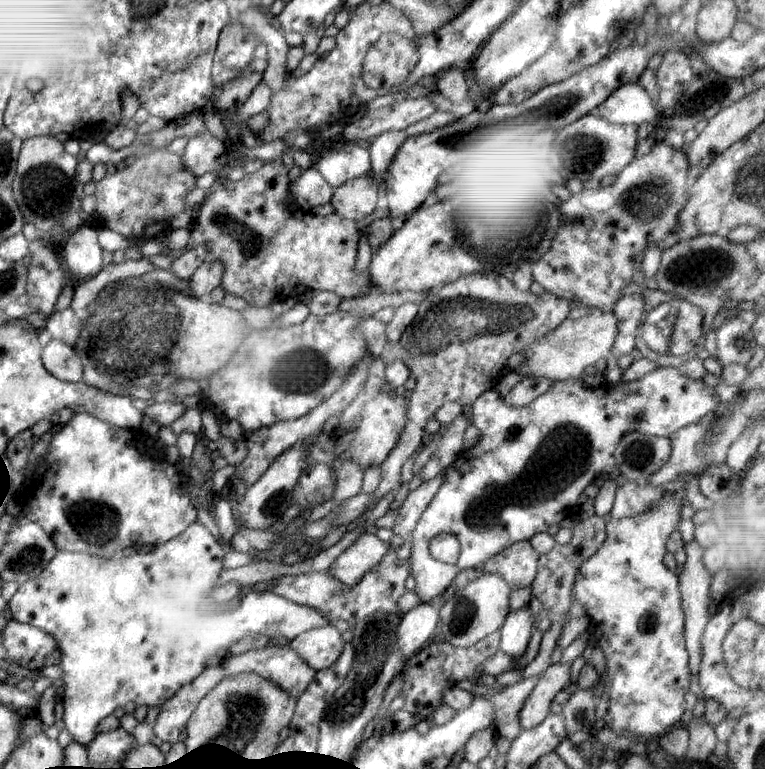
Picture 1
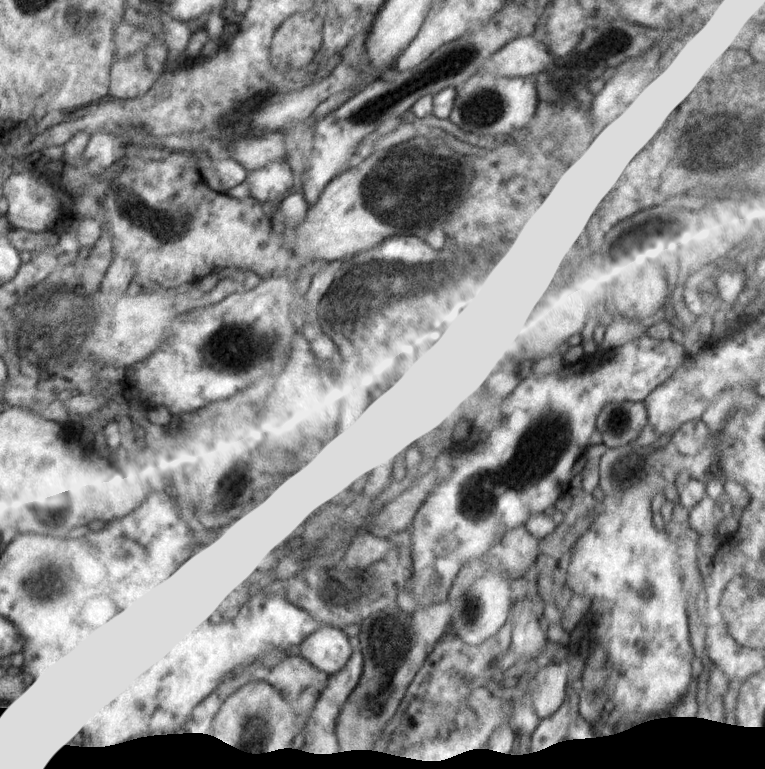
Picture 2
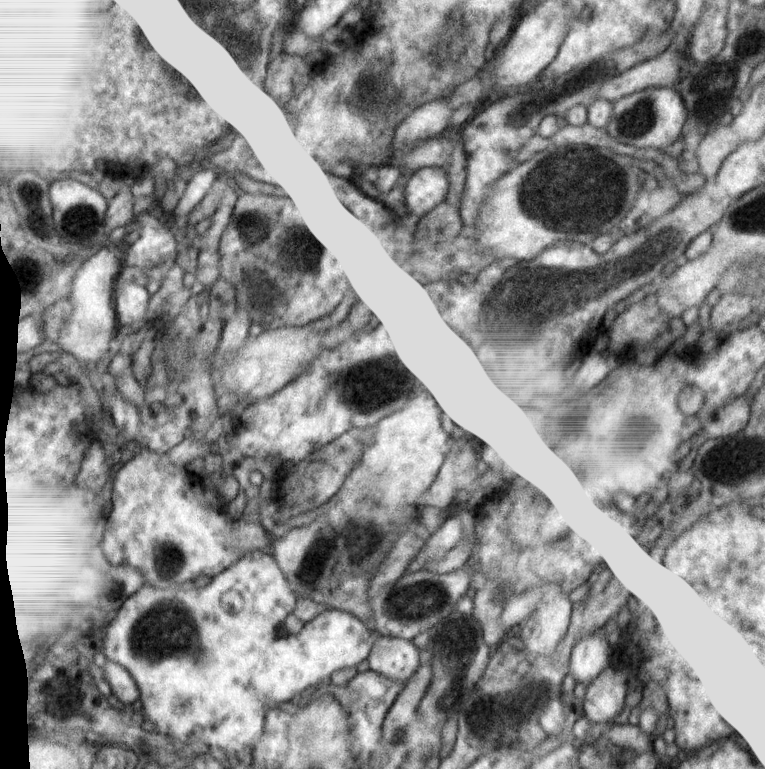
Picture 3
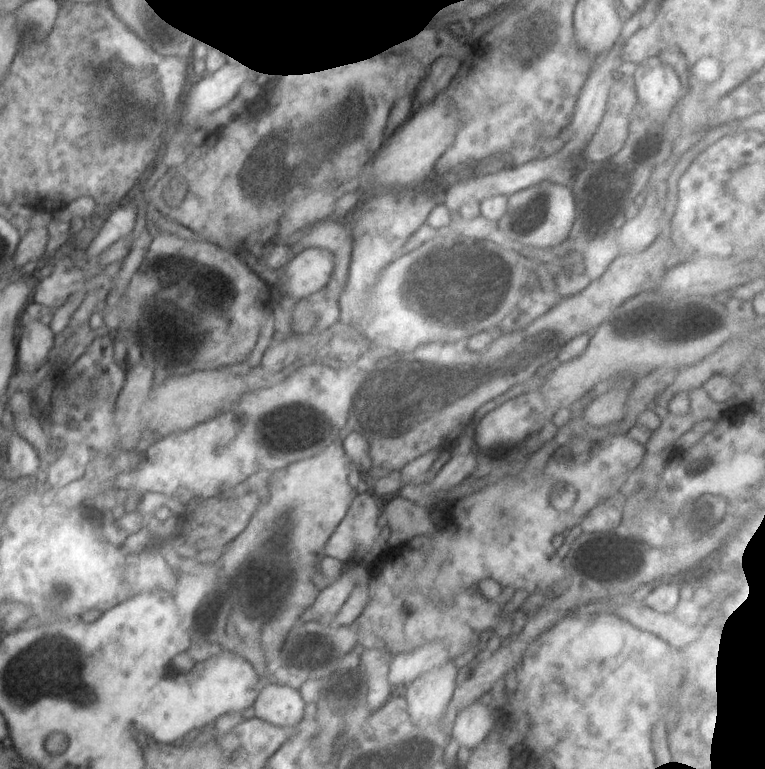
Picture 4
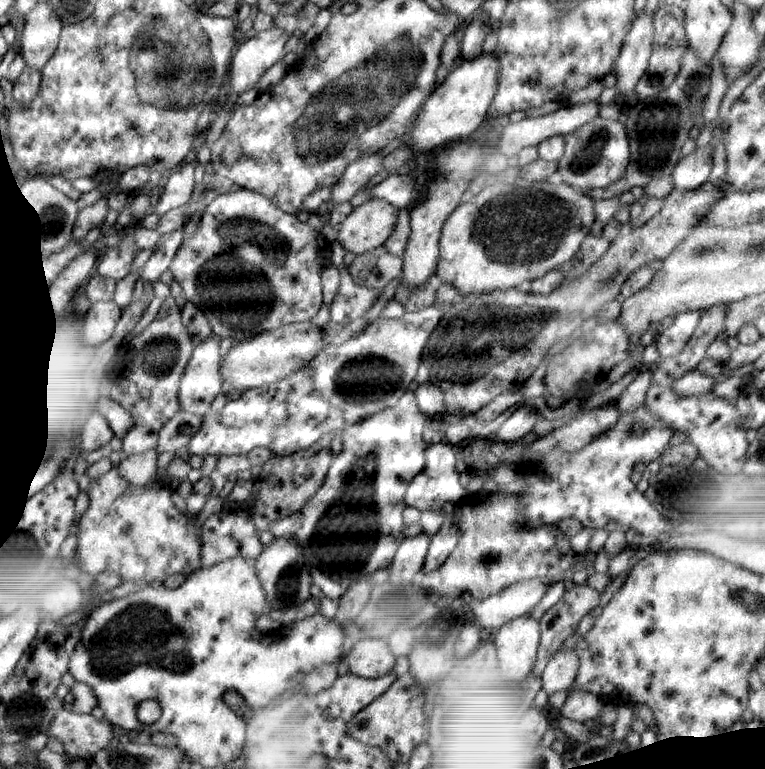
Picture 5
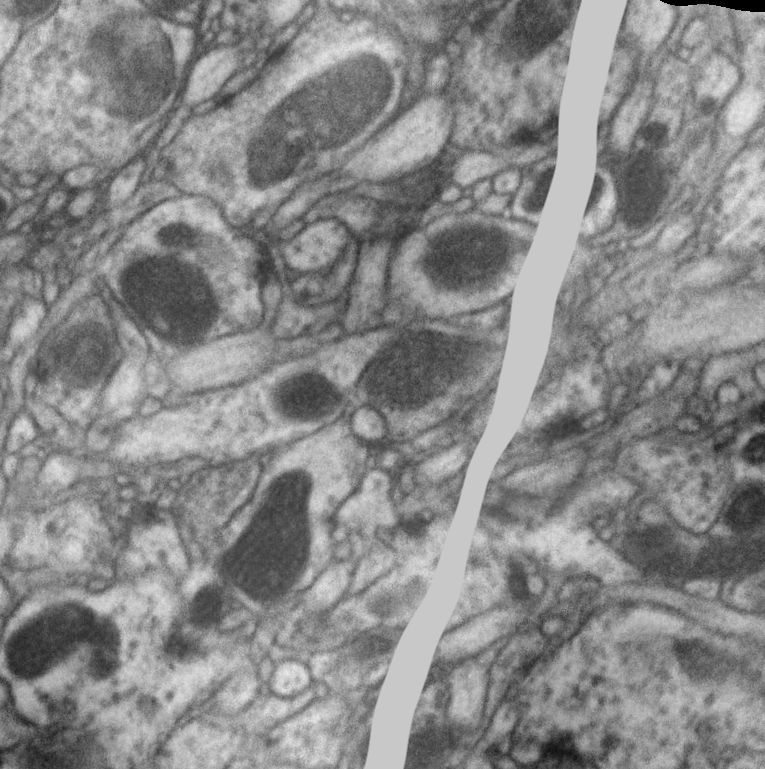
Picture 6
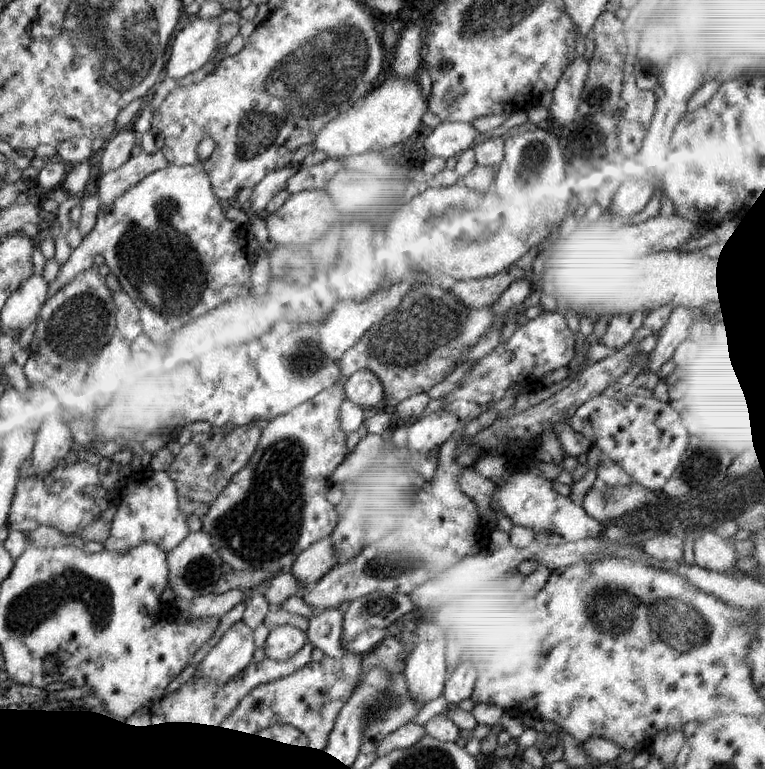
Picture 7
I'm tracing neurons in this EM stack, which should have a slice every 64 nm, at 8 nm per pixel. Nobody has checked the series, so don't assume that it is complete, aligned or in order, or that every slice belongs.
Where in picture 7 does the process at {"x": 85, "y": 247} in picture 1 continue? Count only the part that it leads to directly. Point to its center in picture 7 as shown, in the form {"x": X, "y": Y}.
{"x": 23, "y": 306}

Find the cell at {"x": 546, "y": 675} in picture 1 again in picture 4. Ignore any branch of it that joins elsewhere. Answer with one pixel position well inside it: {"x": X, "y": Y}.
{"x": 488, "y": 761}

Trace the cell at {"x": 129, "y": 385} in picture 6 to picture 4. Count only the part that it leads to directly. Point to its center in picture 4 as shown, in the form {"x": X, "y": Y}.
{"x": 126, "y": 421}

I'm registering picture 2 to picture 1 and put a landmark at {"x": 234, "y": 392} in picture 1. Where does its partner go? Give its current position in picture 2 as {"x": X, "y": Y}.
{"x": 159, "y": 378}

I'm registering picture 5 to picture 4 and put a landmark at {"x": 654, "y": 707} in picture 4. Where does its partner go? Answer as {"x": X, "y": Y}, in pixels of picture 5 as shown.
{"x": 742, "y": 636}

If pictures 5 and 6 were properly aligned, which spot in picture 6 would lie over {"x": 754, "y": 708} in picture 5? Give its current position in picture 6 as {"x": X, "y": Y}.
{"x": 690, "y": 764}

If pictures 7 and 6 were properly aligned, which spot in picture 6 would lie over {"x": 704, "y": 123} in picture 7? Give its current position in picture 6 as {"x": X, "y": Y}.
{"x": 761, "y": 158}

